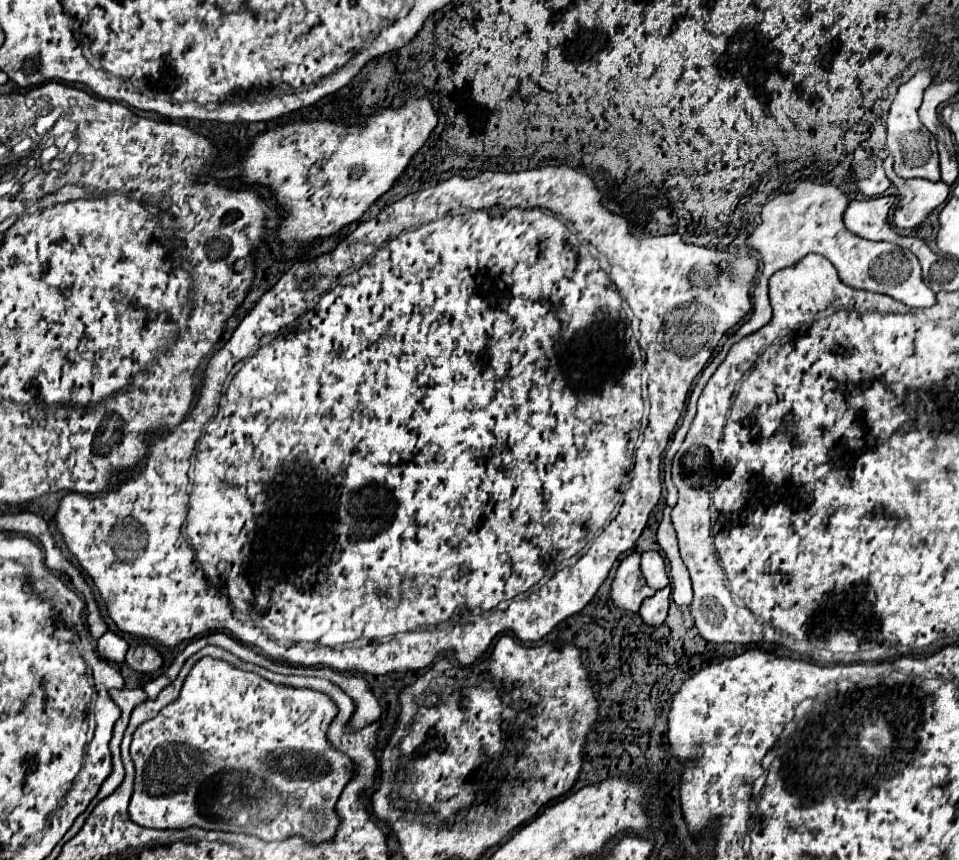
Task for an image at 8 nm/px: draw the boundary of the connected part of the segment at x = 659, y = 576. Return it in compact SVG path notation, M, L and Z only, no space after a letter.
M647 550L647 552L643 552L641 572L643 572L647 584L649 584L653 590L665 588L665 586L669 584L669 572L667 572L665 560L663 560L663 556L661 556L657 550Z

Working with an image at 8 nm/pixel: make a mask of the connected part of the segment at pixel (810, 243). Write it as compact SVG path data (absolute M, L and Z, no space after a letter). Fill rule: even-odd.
M803 182L799 184L793 192L789 194L779 194L773 200L769 200L763 206L761 212L761 224L753 230L753 234L749 236L747 244L751 248L755 248L761 254L763 260L763 272L759 272L757 276L757 284L753 290L753 310L749 314L749 320L733 334L727 338L727 342L723 344L723 348L719 350L719 354L709 362L709 366L703 370L697 386L691 392L691 398L687 402L687 412L681 420L681 426L677 428L673 442L665 454L665 488L667 488L667 496L665 502L667 506L675 506L677 504L677 488L671 480L671 460L673 454L679 450L679 446L685 440L685 434L691 428L691 422L695 418L697 412L697 400L705 388L705 384L709 382L709 378L715 374L715 370L719 368L719 364L725 360L729 348L739 342L743 336L763 328L769 320L771 320L771 304L769 304L769 292L767 292L767 282L769 278L787 266L793 266L795 262L799 262L805 254L815 252L815 254L823 254L839 272L839 278L843 284L851 286L851 288L859 288L859 290L869 290L869 292L879 292L879 294L887 294L895 300L901 300L903 304L911 306L911 308L927 308L933 306L935 302L935 294L925 286L925 282L921 280L921 266L917 262L917 256L911 254L909 250L891 244L891 242L871 242L865 238L859 238L855 234L851 234L845 224L843 224L843 212L849 204L847 194L843 194L837 186L831 184L813 184L813 182Z

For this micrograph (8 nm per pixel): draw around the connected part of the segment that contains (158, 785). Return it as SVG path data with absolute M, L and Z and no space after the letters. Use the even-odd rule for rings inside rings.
M199 660L189 672L179 698L155 718L143 722L133 734L131 758L137 774L129 804L131 820L147 828L199 826L205 830L243 832L261 840L285 840L295 834L311 842L333 838L337 830L335 802L355 768L345 754L327 744L325 732L335 714L337 706L321 692L279 686L223 660ZM211 730L221 730L223 740Z

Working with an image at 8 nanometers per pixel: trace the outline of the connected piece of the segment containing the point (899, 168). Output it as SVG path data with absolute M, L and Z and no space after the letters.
M929 70L917 72L907 84L897 90L897 96L889 108L887 116L887 148L889 154L895 158L893 170L901 178L925 178L925 180L939 180L939 158L937 158L937 142L933 134L919 122L917 108L921 106L921 98L925 88L931 84L933 74Z

